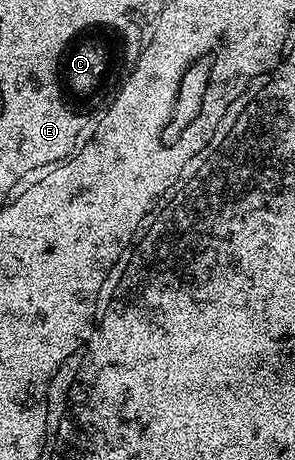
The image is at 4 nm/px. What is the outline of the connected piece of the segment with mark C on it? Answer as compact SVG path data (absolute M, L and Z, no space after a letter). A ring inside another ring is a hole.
M106 22L88 24L86 30L77 34L74 40L64 40L60 56L56 56L56 89L64 93L64 101L72 116L80 116L80 120L89 125L93 123L93 113L86 110L84 100L90 99L99 90L103 80L123 81L130 64L124 55L136 47L133 40L128 40L128 32L124 32L120 24Z

